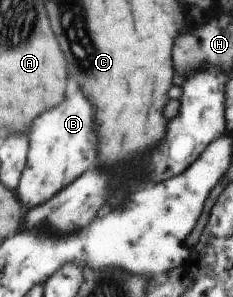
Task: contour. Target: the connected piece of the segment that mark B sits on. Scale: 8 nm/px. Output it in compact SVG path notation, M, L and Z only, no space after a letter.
M69 82L71 94L67 92L65 100L45 110L33 120L28 132L28 153L25 168L17 186L18 199L26 210L45 204L63 188L73 184L77 176L89 170L97 158L97 124L93 102L85 92Z

